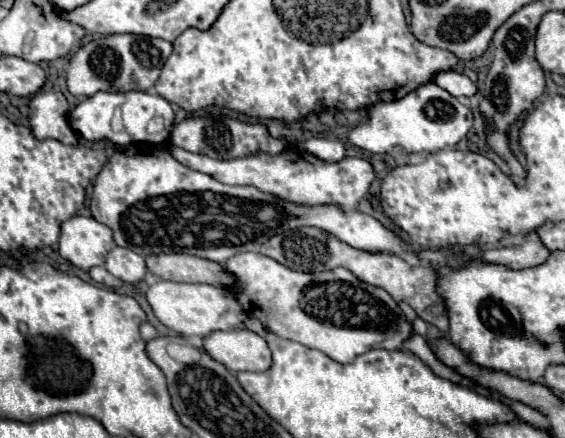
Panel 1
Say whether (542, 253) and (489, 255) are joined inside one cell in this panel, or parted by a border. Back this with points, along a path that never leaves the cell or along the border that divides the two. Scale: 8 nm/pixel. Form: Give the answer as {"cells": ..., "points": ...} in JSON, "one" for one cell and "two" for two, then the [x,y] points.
{"cells":"one","points":[[528,261]]}

